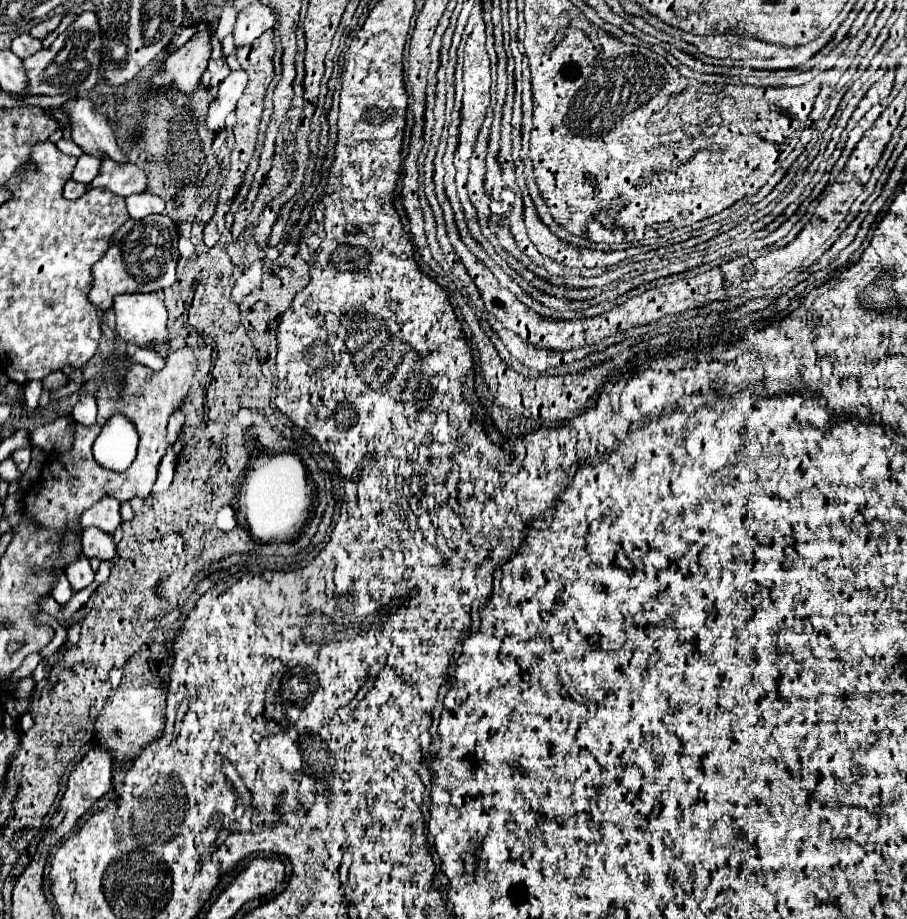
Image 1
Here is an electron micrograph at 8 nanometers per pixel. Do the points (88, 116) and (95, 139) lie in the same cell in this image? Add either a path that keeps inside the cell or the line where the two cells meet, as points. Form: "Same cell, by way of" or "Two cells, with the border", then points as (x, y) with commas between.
Same cell, by way of (92, 128)

